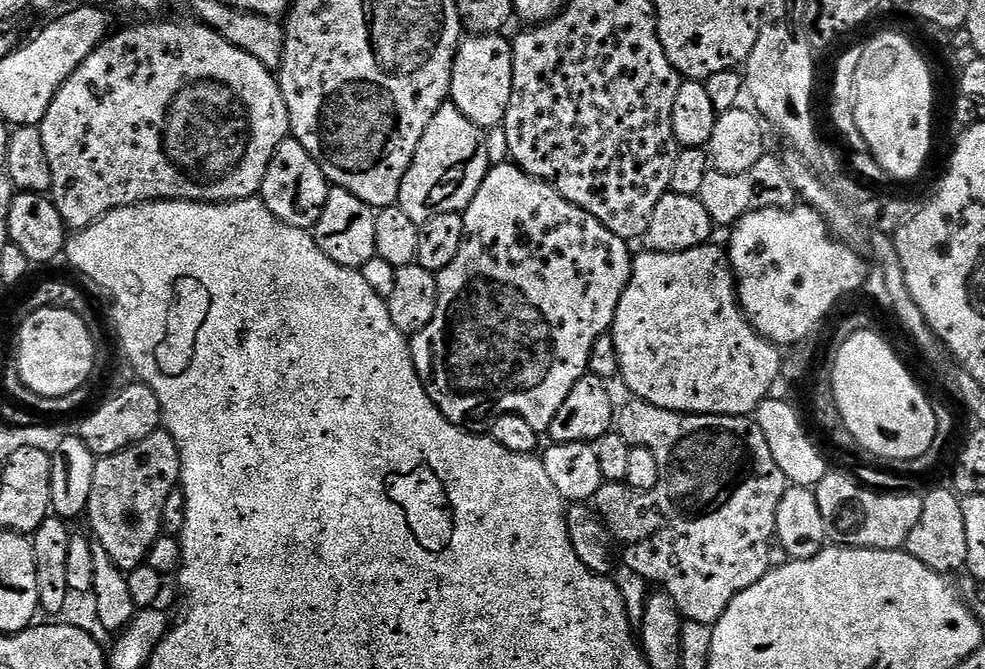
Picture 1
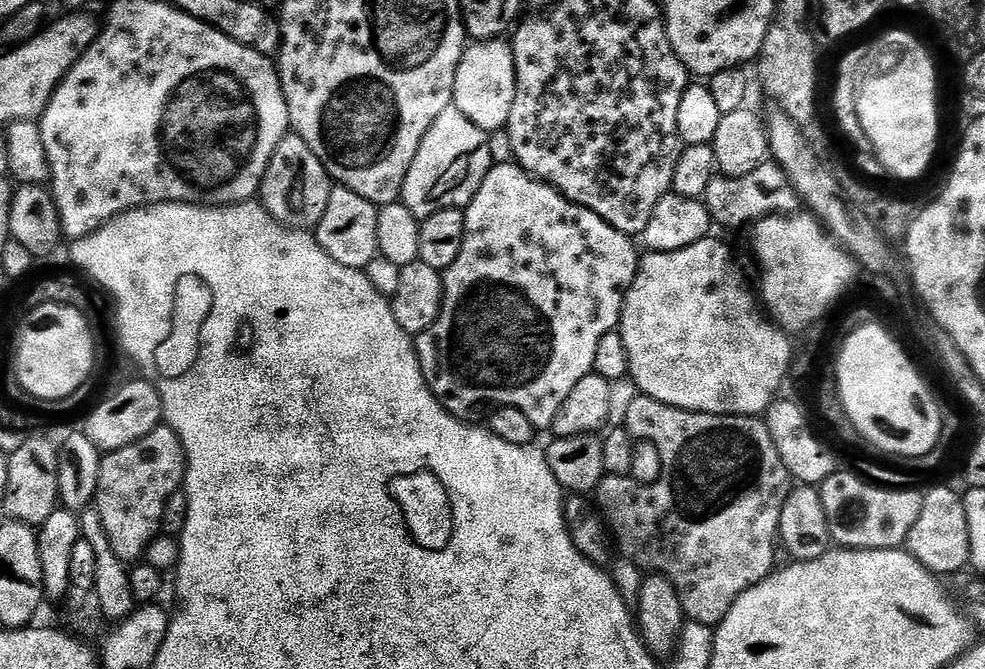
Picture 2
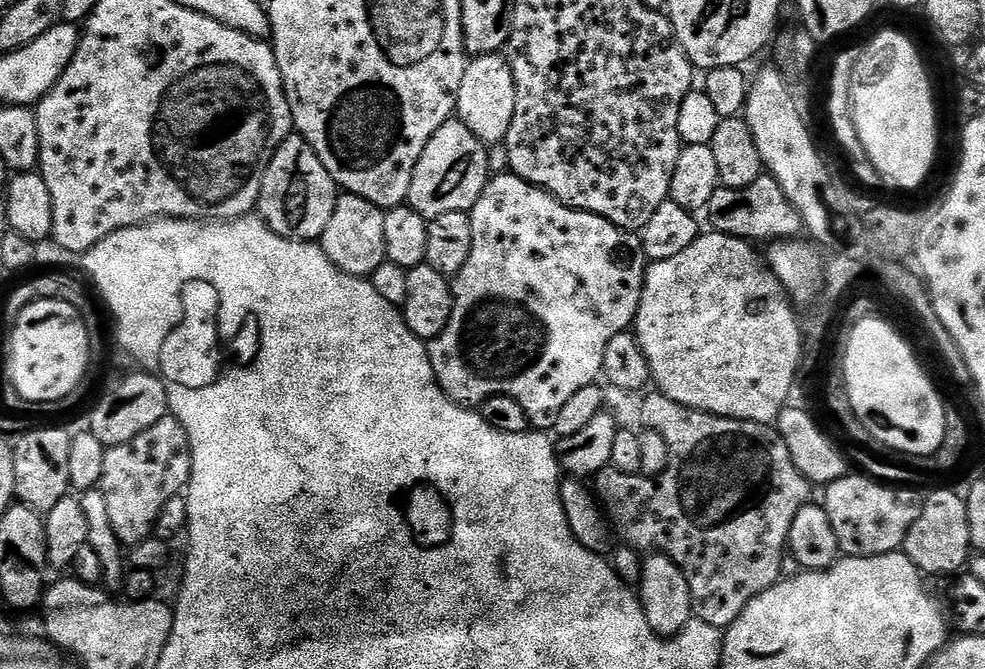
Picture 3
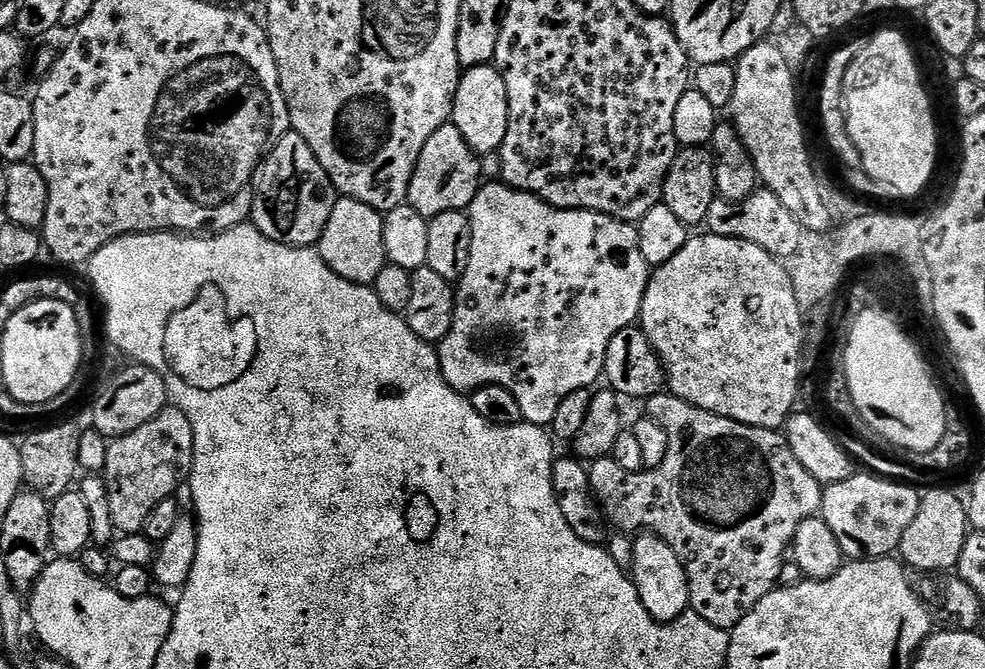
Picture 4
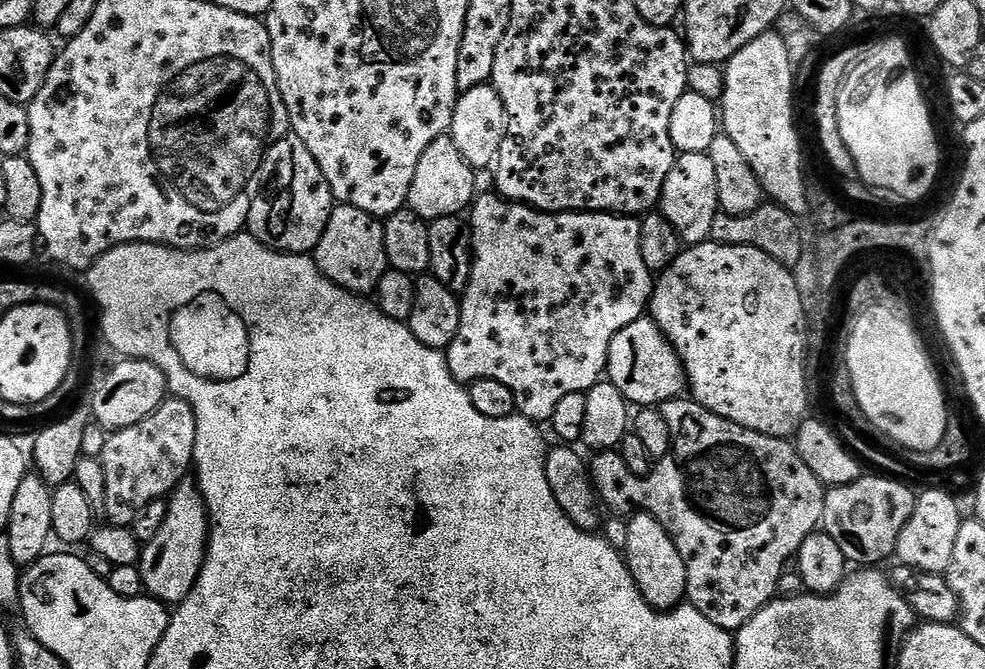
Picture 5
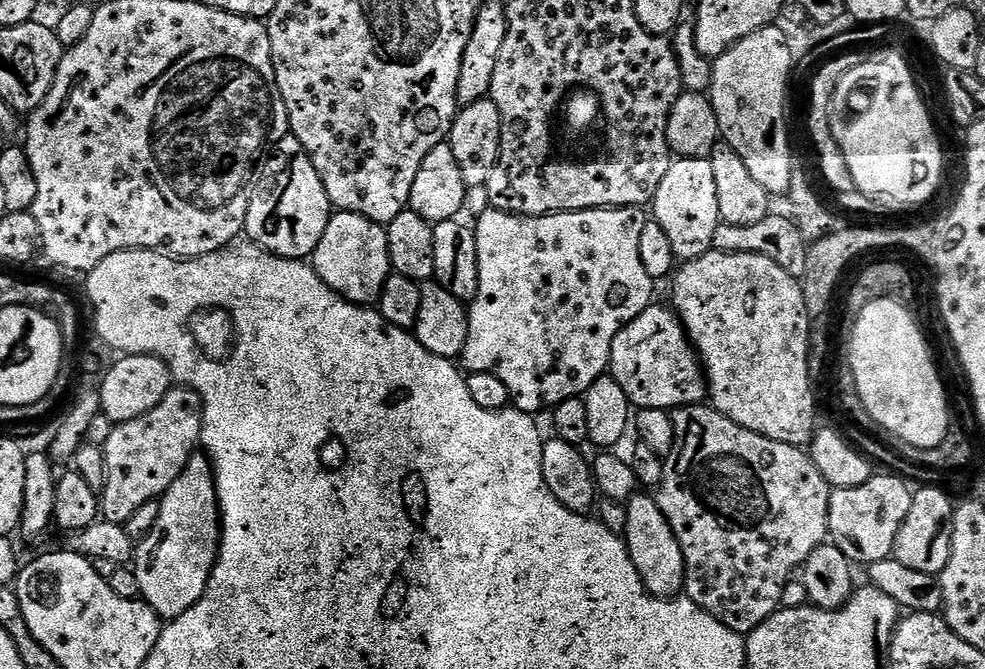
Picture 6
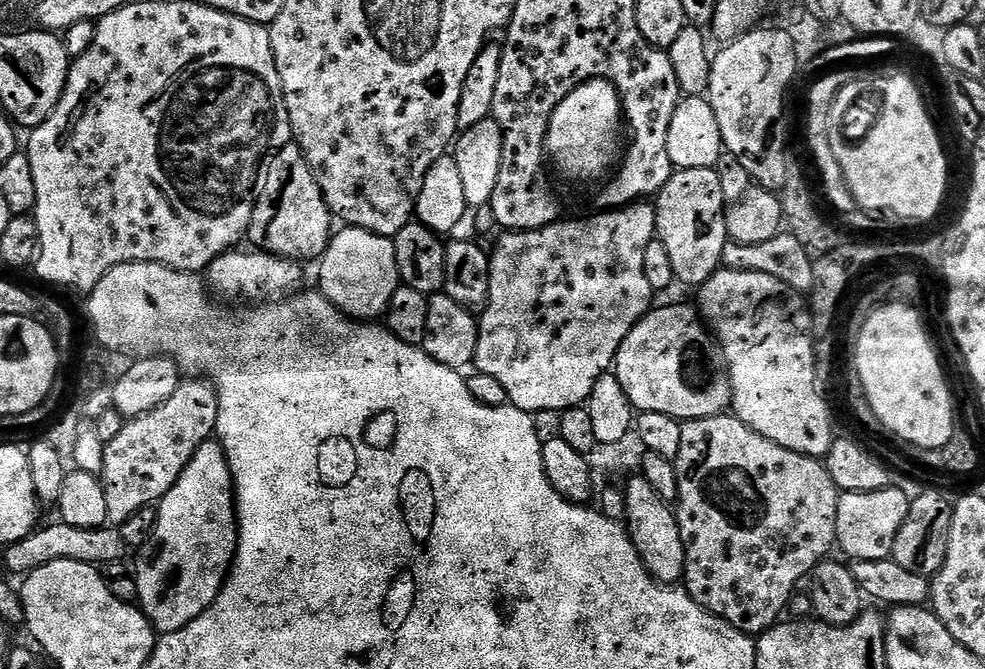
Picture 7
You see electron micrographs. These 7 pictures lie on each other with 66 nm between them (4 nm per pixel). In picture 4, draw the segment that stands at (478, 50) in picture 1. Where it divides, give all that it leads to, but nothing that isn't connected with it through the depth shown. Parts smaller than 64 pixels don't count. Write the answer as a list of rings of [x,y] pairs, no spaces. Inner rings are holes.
[[[483,64],[467,69],[461,75],[460,84],[456,88],[456,99],[452,101],[450,120],[477,156],[500,151],[508,125],[508,95],[506,82],[502,82],[502,74],[495,66]]]

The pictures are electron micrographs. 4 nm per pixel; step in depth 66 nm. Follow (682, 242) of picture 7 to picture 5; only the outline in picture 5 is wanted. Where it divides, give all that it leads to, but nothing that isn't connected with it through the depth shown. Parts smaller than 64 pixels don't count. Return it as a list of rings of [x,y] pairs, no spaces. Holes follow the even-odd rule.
[[[681,152],[660,191],[659,211],[674,226],[685,245],[703,244],[712,234],[714,218],[720,212],[718,177],[707,152]]]

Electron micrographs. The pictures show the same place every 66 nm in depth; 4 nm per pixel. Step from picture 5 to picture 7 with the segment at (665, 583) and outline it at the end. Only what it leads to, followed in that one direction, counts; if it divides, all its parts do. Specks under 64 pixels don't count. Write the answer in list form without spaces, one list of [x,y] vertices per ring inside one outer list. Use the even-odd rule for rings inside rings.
[[[643,474],[635,475],[630,477],[628,485],[623,485],[622,488],[628,535],[632,537],[646,570],[653,578],[661,582],[679,581],[684,575],[684,543],[673,505],[658,498],[654,486],[646,482]]]

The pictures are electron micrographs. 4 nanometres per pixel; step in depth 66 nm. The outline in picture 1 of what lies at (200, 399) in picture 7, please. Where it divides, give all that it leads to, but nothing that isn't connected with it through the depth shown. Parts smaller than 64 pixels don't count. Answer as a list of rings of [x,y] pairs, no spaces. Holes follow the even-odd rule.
[[[166,430],[151,432],[137,444],[97,459],[86,520],[92,523],[94,538],[102,542],[106,554],[125,574],[147,561],[154,542],[162,535],[166,498],[177,491],[179,482],[180,451]]]

